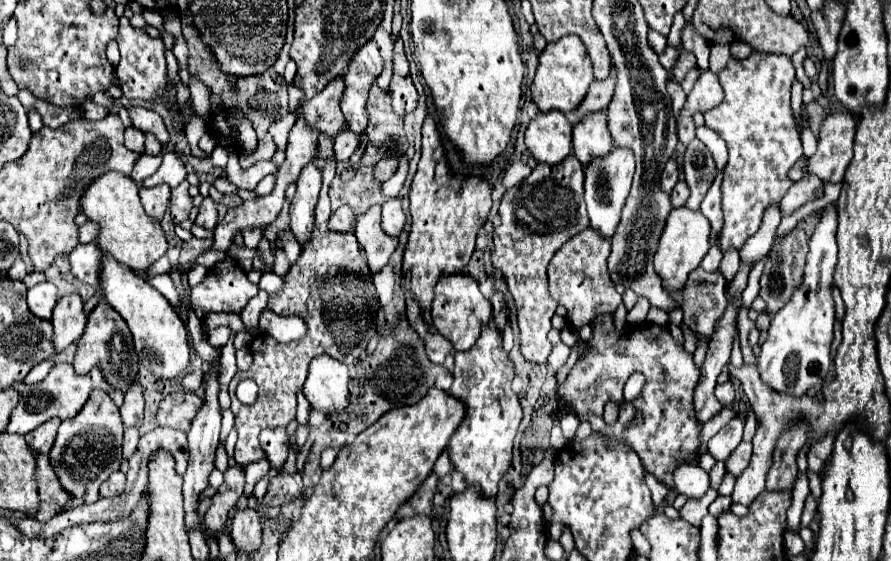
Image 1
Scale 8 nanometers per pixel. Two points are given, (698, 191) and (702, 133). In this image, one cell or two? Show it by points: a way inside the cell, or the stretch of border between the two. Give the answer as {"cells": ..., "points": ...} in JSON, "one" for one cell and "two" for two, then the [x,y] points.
{"cells":"two","points":[[697,137],[698,140],[701,140],[701,143],[704,143],[704,146],[710,151],[710,154],[714,159],[717,171]]}

